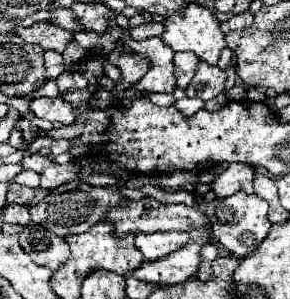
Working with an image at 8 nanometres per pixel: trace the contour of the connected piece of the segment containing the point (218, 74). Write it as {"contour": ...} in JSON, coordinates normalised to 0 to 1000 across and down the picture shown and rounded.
{"contour":[[[693,207],[672,261],[659,268],[659,281],[638,308],[645,308],[645,321],[672,321],[672,328],[693,328],[714,341],[776,308],[776,268],[783,268],[776,234]]]}

